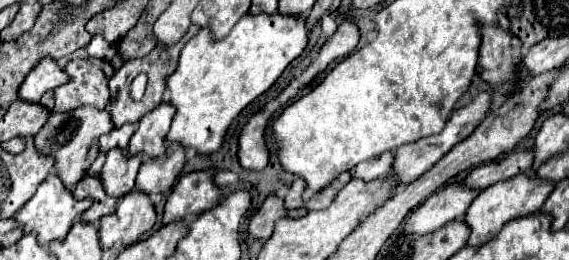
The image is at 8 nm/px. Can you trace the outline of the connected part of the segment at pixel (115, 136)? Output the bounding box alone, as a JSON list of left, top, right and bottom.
[99,127,135,153]

